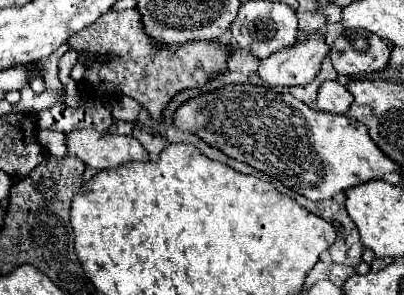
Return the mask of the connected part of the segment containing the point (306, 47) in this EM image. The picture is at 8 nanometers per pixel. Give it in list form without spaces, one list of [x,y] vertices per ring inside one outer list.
[[[313,33],[305,43],[297,43],[295,47],[283,49],[267,59],[259,61],[257,75],[271,87],[293,87],[311,83],[319,69],[323,57],[329,53],[327,43],[321,35]]]

